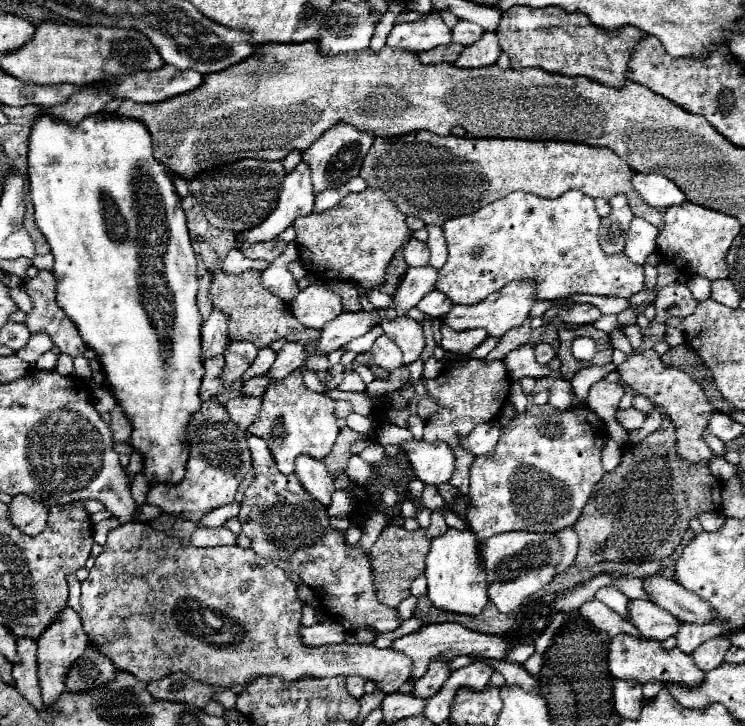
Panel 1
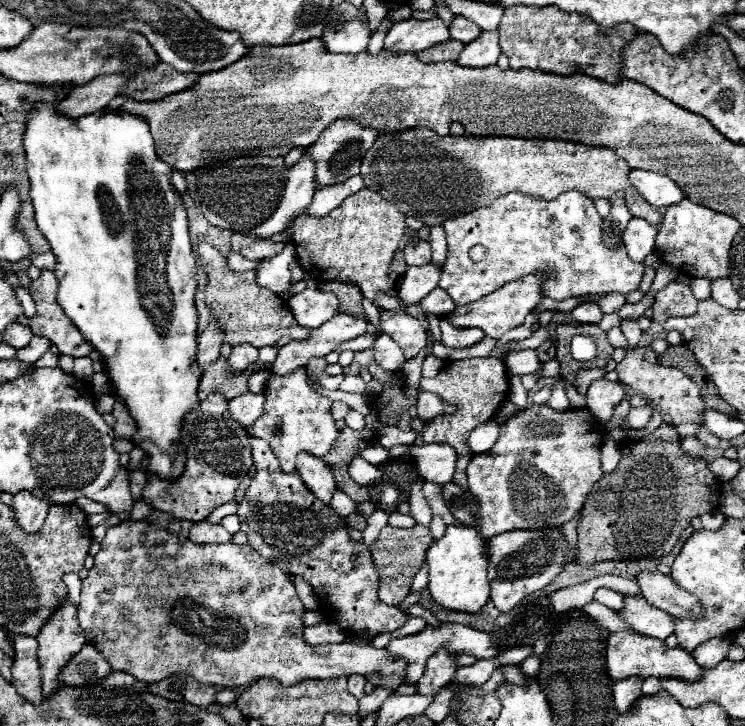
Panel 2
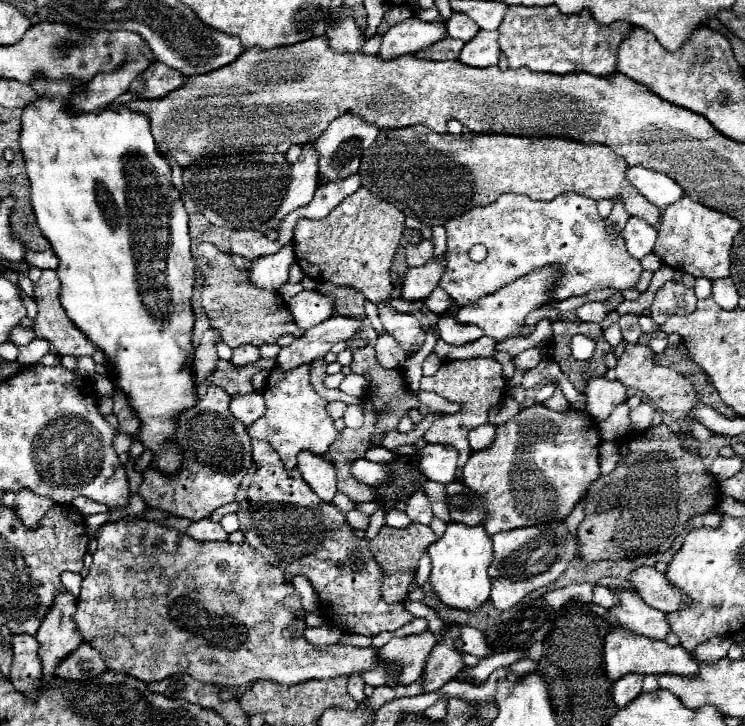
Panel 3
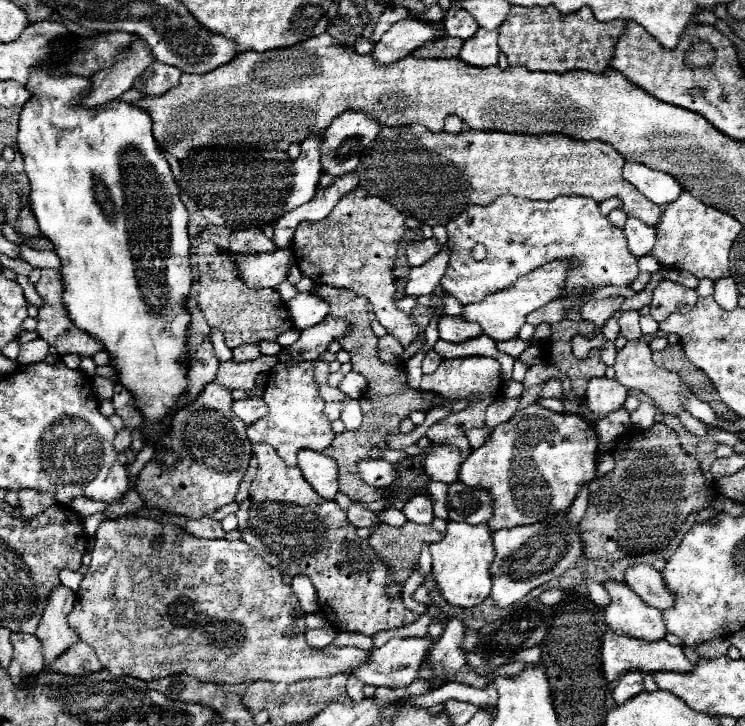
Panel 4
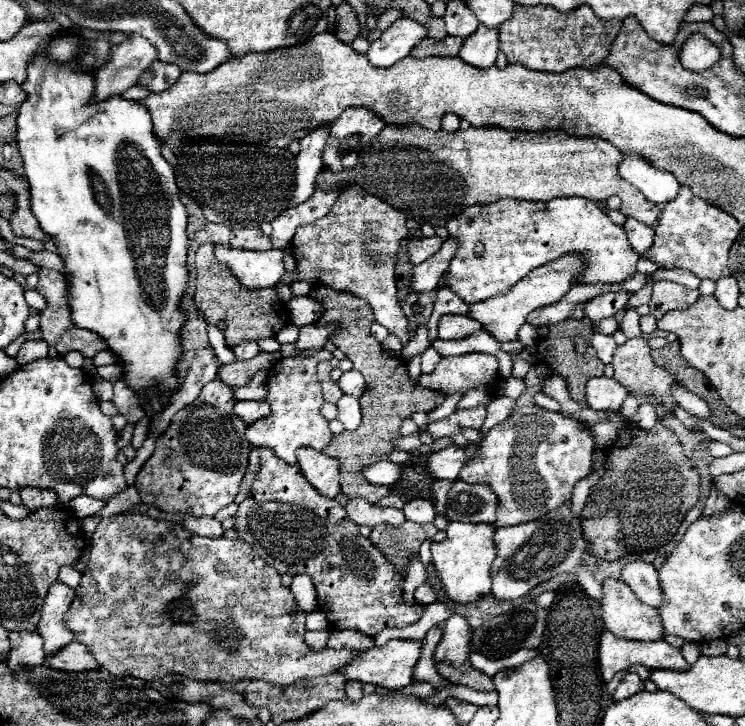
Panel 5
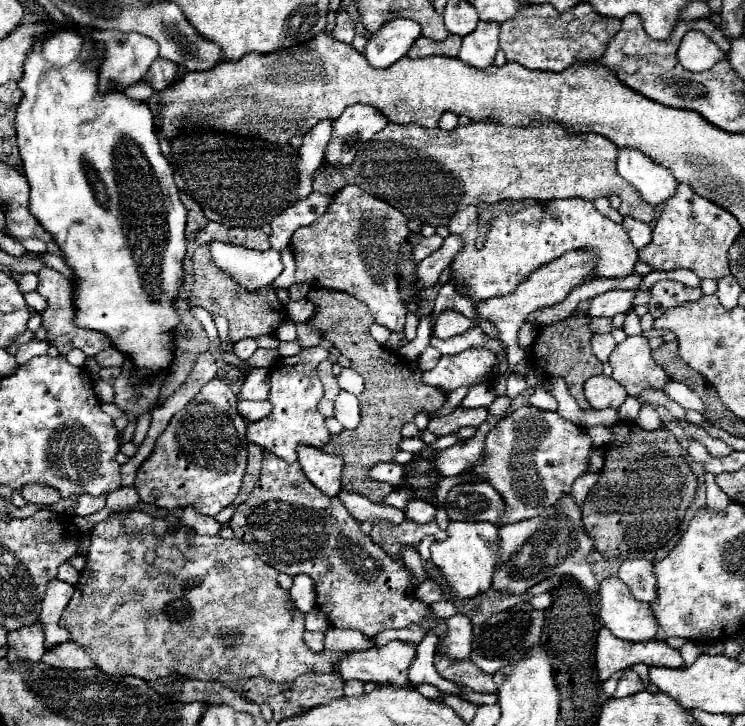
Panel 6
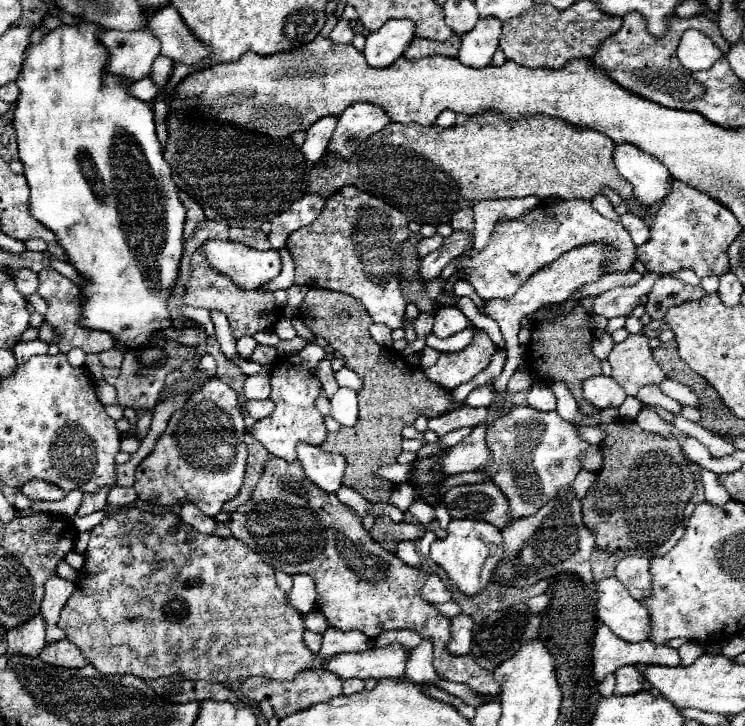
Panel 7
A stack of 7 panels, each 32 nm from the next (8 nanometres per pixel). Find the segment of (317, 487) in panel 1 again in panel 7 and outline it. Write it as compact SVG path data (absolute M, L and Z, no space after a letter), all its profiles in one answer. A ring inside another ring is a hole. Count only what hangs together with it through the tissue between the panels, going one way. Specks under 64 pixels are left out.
M298 444L298 460L306 472L306 476L324 492L336 494L342 486L342 474L344 474L344 456L324 452L320 446L308 446Z

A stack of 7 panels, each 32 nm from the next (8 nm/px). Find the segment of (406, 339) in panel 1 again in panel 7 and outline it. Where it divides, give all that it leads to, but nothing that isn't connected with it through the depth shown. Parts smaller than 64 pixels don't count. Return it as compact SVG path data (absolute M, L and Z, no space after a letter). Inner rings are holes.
M344 186L338 190L334 196L328 198L326 208L322 214L314 220L314 224L304 226L296 232L290 234L288 238L288 250L294 256L296 262L296 280L294 284L298 286L318 286L326 290L336 290L354 296L360 300L374 322L386 324L388 328L396 330L404 326L404 312L406 312L406 300L402 298L402 288L400 288L400 278L398 278L398 266L400 264L400 246L402 242L410 236L408 230L408 220L402 212L386 204L384 200L370 196L368 192L362 192L354 186Z

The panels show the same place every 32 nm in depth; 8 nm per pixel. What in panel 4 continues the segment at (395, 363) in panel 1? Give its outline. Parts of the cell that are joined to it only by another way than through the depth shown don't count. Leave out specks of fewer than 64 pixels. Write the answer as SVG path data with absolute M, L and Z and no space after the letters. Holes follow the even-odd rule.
M387 334L378 340L380 359L385 363L402 363L403 346L394 336Z

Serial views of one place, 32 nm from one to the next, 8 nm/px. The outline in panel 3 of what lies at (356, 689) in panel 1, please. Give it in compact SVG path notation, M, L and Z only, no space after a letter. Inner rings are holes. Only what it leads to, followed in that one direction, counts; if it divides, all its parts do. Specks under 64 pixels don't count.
M352 674L348 678L348 694L356 700L356 702L362 702L364 698L364 680L360 674Z

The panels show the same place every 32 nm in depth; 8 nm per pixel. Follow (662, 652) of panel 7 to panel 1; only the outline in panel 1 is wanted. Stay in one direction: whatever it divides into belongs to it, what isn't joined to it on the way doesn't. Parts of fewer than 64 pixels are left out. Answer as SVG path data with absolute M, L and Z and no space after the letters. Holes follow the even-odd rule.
M618 634L610 642L610 654L608 654L608 668L614 678L622 680L636 680L640 684L646 682L660 682L660 684L680 684L686 688L696 688L704 682L704 672L696 668L692 656L674 650L660 648L660 642L656 640L638 640L630 634Z

